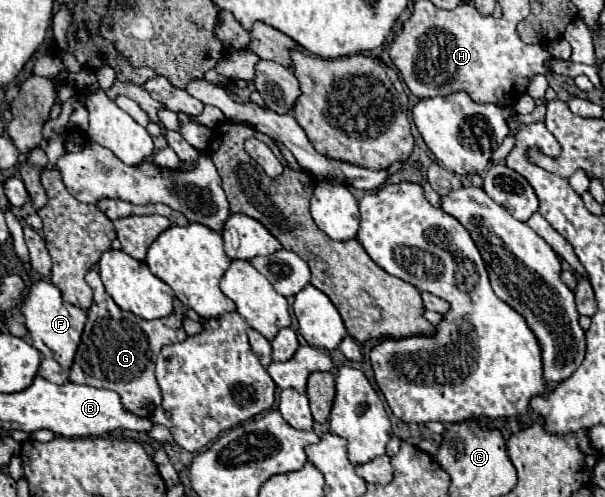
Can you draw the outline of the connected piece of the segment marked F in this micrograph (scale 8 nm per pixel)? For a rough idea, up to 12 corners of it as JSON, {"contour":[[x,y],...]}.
{"contour":[[46,280],[24,298],[28,340],[70,368],[86,312]]}

